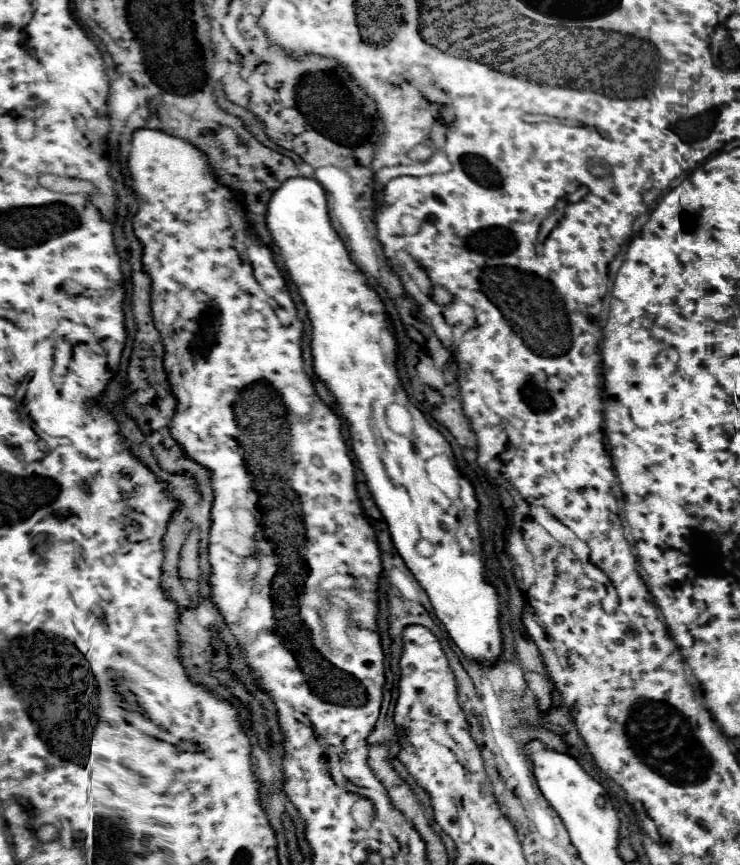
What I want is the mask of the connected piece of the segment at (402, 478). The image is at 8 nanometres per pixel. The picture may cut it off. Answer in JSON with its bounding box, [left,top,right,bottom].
[267,176,503,666]

